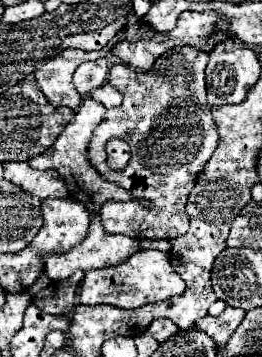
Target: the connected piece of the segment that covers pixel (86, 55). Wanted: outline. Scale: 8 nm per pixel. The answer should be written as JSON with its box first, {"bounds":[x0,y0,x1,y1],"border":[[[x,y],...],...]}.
{"bounds":[35,32,125,110],"border":[[[125,32],[115,34],[113,40],[105,48],[101,48],[99,52],[63,50],[61,54],[57,54],[49,62],[45,62],[39,68],[39,74],[35,72],[35,78],[37,78],[41,92],[49,100],[49,104],[55,108],[61,108],[61,106],[67,106],[71,110],[79,108],[81,106],[81,94],[75,90],[73,80],[71,80],[75,68],[87,60],[97,60],[101,56],[107,56],[113,50],[113,46],[117,42],[121,42],[121,38],[125,38]]]}

